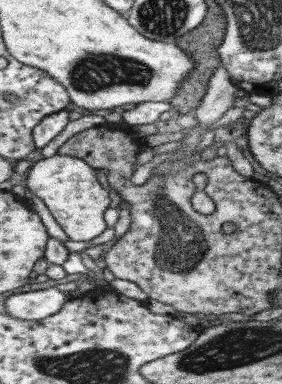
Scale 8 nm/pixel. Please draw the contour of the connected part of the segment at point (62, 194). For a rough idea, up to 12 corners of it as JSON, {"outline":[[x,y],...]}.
{"outline":[[55,154],[32,164],[26,193],[72,241],[108,227],[110,195],[94,168]]}

